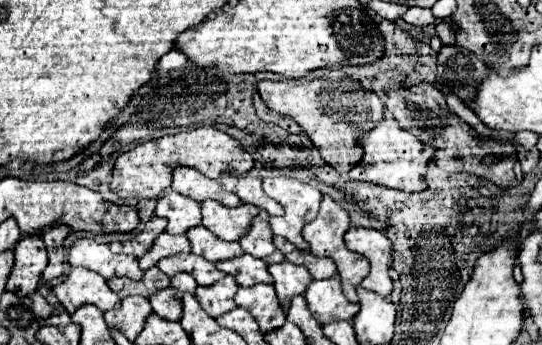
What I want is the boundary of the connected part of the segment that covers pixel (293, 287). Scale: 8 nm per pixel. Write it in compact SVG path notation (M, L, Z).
M283 261L283 263L273 263L267 269L269 269L271 277L273 277L277 297L285 307L289 305L293 295L305 293L307 285L311 283L311 275L303 265Z

